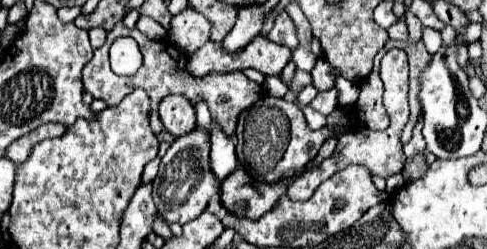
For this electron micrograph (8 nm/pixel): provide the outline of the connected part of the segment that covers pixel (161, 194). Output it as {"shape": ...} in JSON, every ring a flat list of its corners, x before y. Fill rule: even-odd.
{"shape":[[196,126,192,132,178,136,164,154,162,168,154,178,152,186,152,198,162,218,166,218,170,224,186,224,198,218,206,210,210,198,220,192,220,180,214,176,210,168,210,134,204,128]]}

